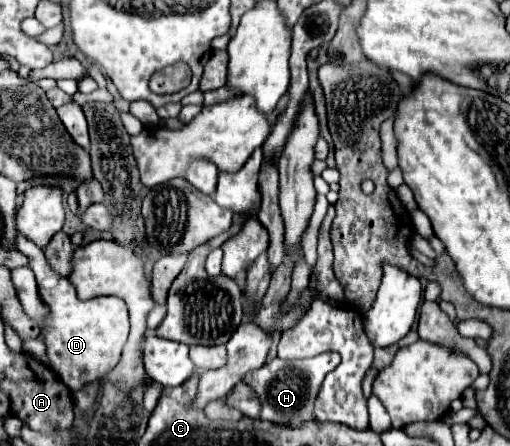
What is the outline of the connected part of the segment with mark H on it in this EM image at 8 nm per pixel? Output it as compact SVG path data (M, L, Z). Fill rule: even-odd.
M327 352L305 360L295 362L283 362L281 358L275 358L267 366L251 372L245 382L253 386L253 390L259 394L261 400L261 420L279 422L279 424L299 424L305 420L311 420L311 406L315 402L315 394L319 392L319 386L327 372L335 370L339 366L339 354Z

